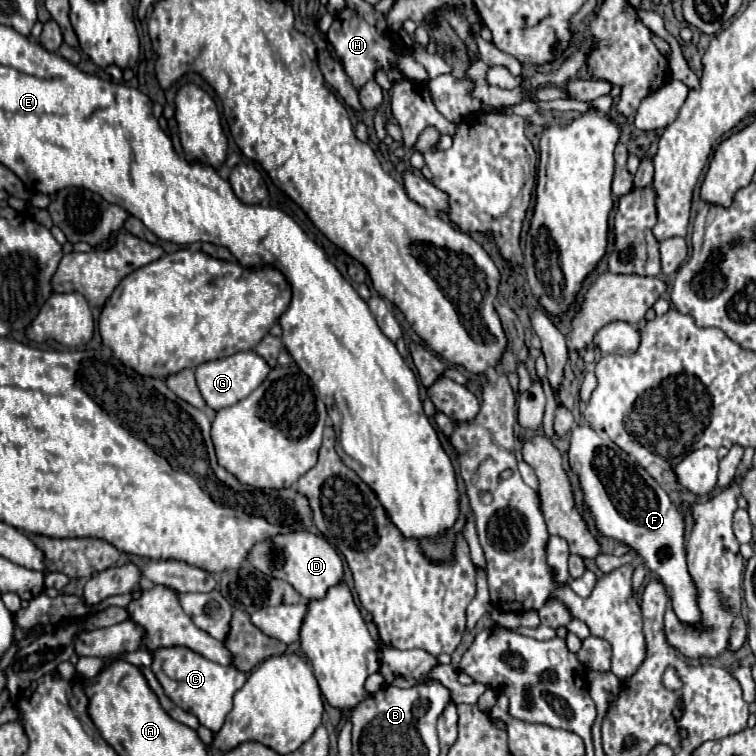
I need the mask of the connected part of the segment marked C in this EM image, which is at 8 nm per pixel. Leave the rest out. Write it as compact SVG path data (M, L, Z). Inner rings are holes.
M168 648L156 650L152 672L162 684L166 696L186 712L200 716L200 724L212 732L218 732L226 720L226 714L232 710L232 696L244 686L246 674L238 672L234 666L220 666L216 662L206 660L204 656L188 650L188 648Z

